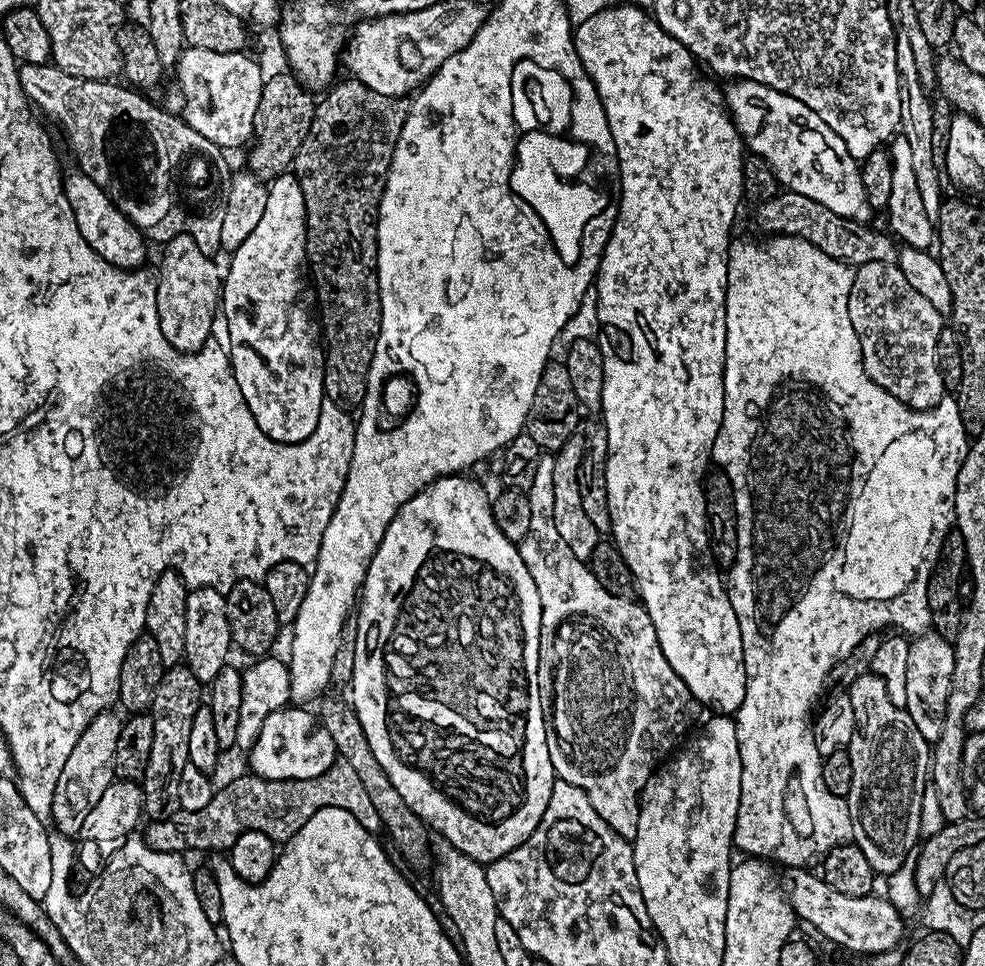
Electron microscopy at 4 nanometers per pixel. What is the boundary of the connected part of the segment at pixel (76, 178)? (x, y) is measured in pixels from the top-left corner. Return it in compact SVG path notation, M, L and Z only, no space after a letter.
M77 170L71 172L69 176L67 173L63 177L64 193L70 202L72 219L78 222L77 229L82 238L86 238L86 242L96 253L115 268L139 269L144 260L145 233L133 225L126 214L86 174Z

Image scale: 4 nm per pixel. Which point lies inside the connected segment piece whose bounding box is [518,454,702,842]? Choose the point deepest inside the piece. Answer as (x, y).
(613, 708)

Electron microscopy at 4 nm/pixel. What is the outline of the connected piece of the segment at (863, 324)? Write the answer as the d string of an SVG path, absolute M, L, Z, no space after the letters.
M866 262L859 265L852 273L848 309L850 322L862 346L862 362L868 377L878 382L878 386L895 398L897 404L918 410L934 407L946 394L944 379L936 361L936 343L942 317L930 302L926 302L926 298L922 298L922 294L918 294L918 290L914 290L914 286L910 286L910 282L906 282L906 274L902 274L899 263Z

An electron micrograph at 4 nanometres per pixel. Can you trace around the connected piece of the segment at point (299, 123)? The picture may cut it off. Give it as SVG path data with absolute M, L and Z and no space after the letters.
M293 73L271 74L265 79L262 95L254 114L253 138L248 151L247 171L258 180L271 182L292 167L292 162L306 140L313 122L316 100Z

